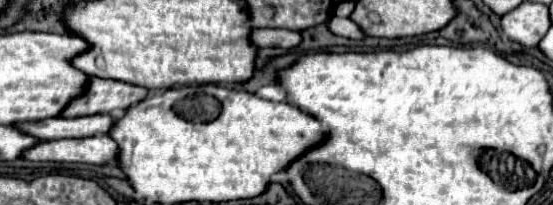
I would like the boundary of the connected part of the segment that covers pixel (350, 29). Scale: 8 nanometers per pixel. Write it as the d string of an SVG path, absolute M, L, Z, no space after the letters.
M330 17L328 19L328 29L334 35L342 35L342 37L352 37L352 39L362 39L364 33L358 31L358 27L350 21L350 19L340 19L340 17Z

